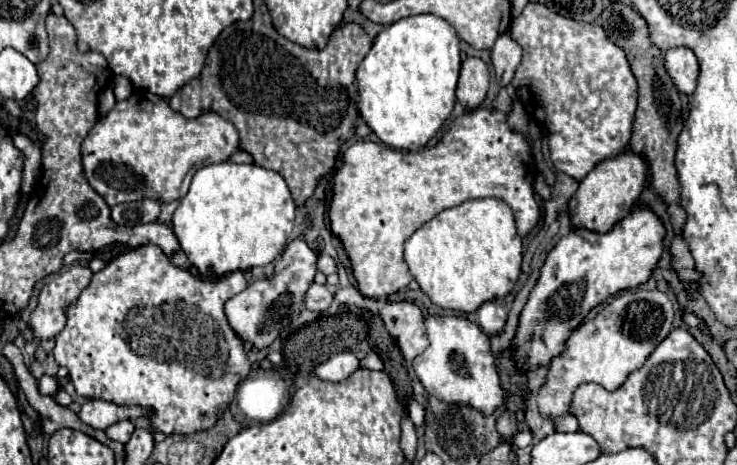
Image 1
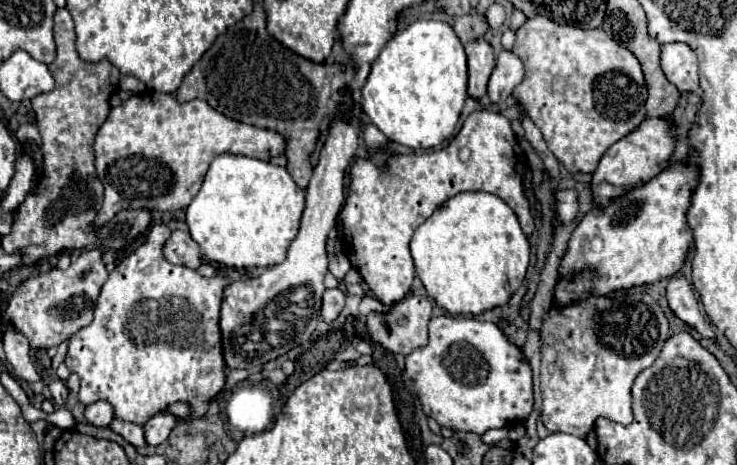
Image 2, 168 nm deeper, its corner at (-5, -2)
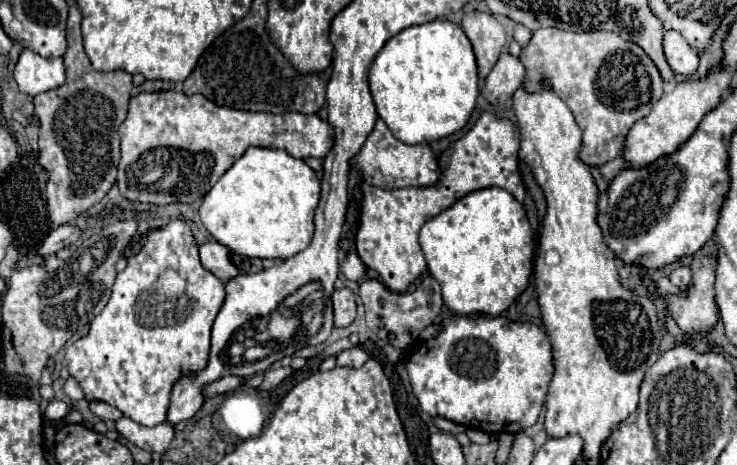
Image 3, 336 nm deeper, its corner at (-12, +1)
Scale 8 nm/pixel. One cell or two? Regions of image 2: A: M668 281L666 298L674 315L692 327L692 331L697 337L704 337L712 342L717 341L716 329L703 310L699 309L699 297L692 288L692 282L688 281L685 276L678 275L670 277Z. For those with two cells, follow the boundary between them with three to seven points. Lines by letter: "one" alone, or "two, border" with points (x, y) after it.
A: one

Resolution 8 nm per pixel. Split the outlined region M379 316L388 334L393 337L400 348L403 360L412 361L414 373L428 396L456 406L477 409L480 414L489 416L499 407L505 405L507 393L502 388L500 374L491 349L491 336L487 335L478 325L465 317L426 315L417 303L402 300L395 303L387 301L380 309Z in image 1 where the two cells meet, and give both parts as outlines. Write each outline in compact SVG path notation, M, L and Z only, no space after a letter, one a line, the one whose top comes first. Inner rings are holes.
M407 300L395 303L387 301L377 316L396 341L404 361L413 362L416 356L429 347L425 326L426 313L417 303Z
M425 316L429 347L414 358L414 373L428 396L456 406L477 409L489 416L505 405L507 393L502 388L500 374L491 349L491 336L465 317Z

